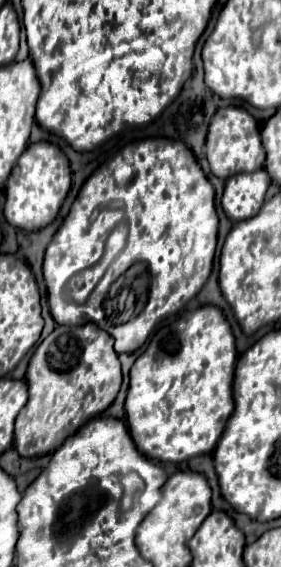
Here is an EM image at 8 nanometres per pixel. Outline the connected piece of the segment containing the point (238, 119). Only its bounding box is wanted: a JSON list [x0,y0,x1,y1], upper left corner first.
[205,107,265,179]

